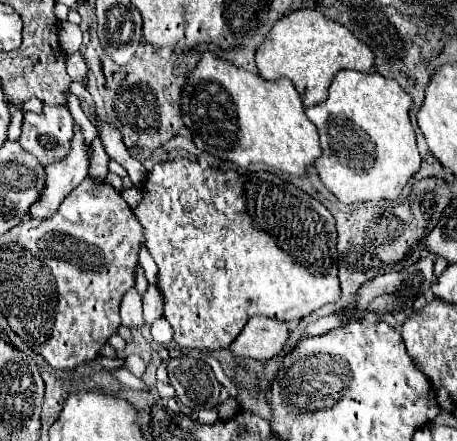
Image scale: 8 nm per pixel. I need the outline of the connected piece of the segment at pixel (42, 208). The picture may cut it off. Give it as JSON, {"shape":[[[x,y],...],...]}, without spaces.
{"shape":[[[75,124],[75,134],[71,142],[69,154],[61,162],[53,162],[47,166],[47,180],[41,198],[31,206],[31,218],[49,218],[59,208],[61,200],[77,188],[89,172],[89,154],[85,150],[85,138]]]}

